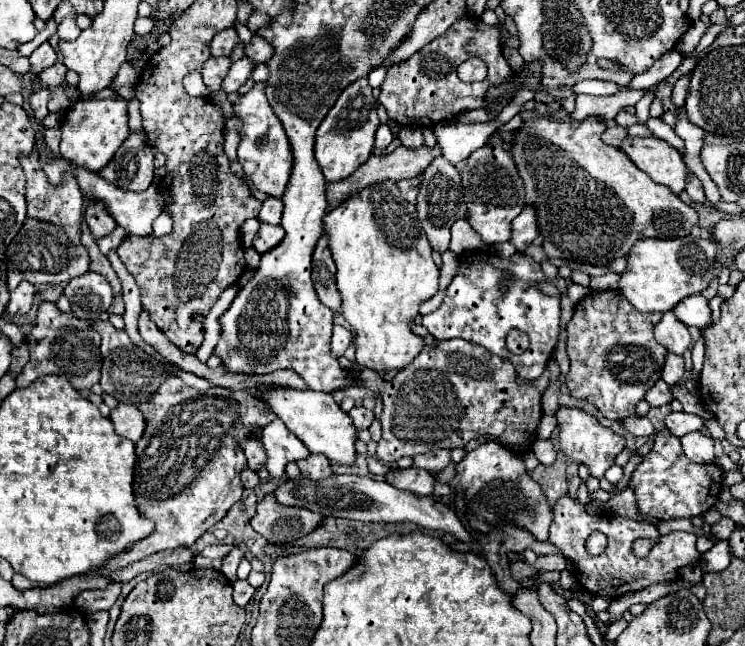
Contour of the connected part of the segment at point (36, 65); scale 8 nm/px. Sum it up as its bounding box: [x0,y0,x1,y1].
[31,42,57,74]

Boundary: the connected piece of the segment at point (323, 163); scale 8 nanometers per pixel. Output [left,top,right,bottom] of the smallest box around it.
[315,78,379,182]

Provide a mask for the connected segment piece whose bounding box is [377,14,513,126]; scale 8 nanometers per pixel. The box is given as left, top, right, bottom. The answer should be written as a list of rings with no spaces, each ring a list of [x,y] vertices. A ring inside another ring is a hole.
[[[467,14],[463,20],[447,28],[443,36],[437,36],[433,42],[425,44],[407,62],[389,68],[377,102],[385,108],[389,120],[401,126],[433,126],[461,112],[483,108],[487,90],[495,84],[503,84],[503,80],[507,80],[511,74],[513,72],[501,52],[499,30],[483,24],[481,18]],[[473,56],[487,62],[489,74],[483,82],[465,84],[457,78],[457,66]]]

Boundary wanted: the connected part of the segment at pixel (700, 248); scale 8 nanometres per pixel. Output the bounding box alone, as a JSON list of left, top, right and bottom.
[617,236,717,312]

